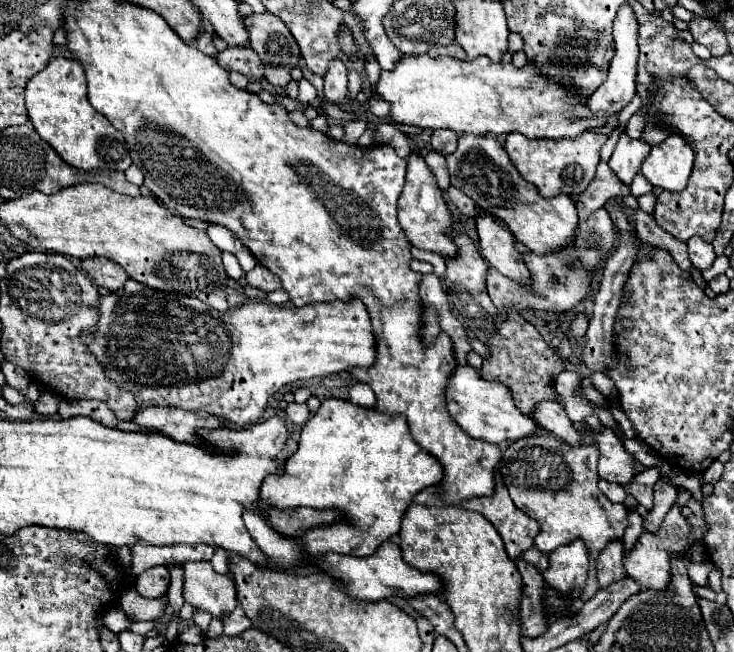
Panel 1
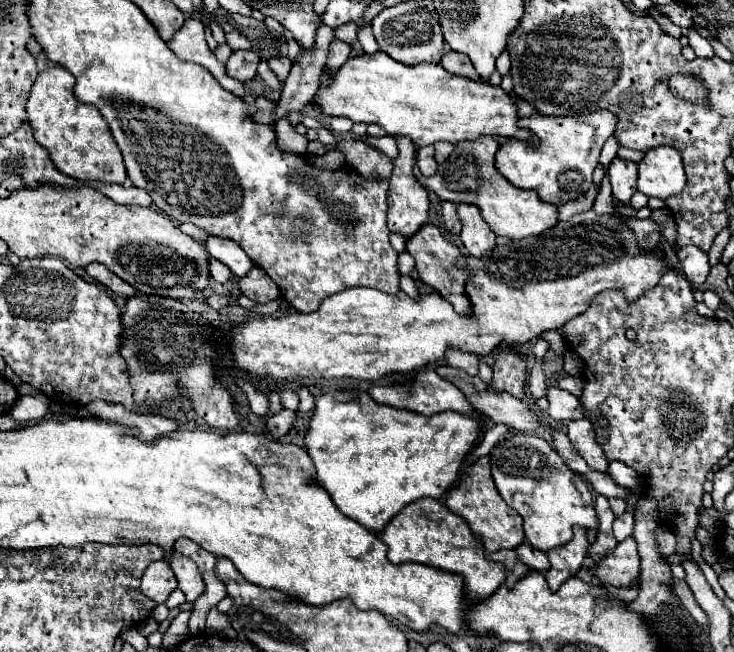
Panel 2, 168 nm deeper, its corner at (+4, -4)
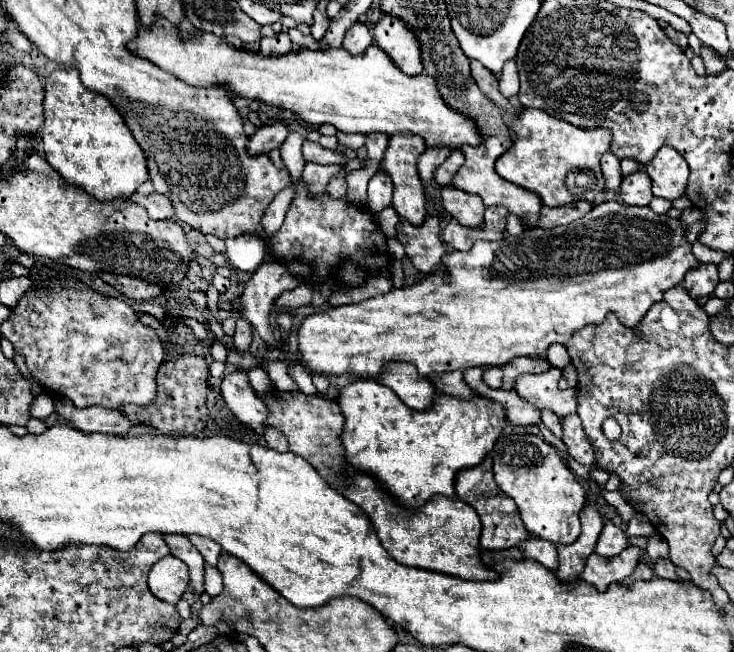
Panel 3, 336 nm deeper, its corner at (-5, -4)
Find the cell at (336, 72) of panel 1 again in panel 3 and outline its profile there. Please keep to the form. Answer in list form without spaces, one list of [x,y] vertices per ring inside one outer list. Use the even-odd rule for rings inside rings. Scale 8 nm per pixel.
[[[358,21],[358,23],[354,23],[354,25],[346,31],[346,35],[344,35],[344,45],[342,45],[342,47],[344,47],[348,53],[352,53],[352,55],[360,55],[360,53],[364,53],[372,43],[374,43],[374,41],[372,41],[372,35],[370,35],[368,27]]]

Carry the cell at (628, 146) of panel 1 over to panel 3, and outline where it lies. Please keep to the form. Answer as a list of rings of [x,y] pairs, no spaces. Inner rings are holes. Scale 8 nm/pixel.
[[[636,171],[632,175],[626,175],[622,185],[620,185],[620,199],[626,205],[648,205],[652,199],[652,191],[650,191],[650,179],[648,173],[644,171]]]

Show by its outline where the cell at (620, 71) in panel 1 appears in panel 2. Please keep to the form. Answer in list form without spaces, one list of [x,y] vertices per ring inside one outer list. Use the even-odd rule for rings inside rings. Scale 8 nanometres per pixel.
[[[609,111],[575,117],[545,117],[535,113],[519,119],[519,127],[529,129],[539,139],[539,145],[509,139],[495,155],[497,171],[515,187],[537,191],[541,201],[563,205],[581,197],[591,187],[591,177],[599,163],[599,151],[615,131],[615,115]]]

